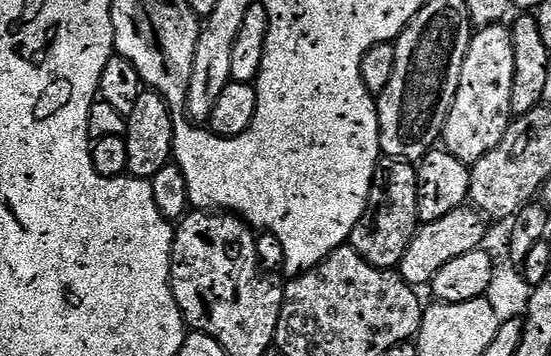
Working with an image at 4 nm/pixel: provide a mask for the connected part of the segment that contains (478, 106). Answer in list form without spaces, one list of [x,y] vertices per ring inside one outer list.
[[[504,24],[478,28],[469,38],[459,87],[445,120],[443,148],[455,159],[472,163],[483,159],[503,139],[511,120],[511,83],[515,79],[515,47],[512,32]]]

